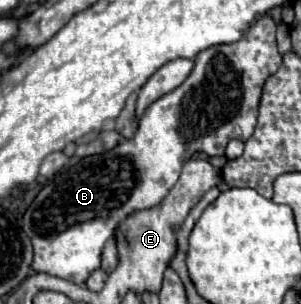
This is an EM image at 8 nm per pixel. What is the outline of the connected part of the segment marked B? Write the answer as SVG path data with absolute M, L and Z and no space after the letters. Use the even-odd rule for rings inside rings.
M269 16L259 18L259 20L249 28L249 32L243 36L243 40L239 40L239 42L235 42L235 44L219 44L219 46L213 46L213 48L203 50L203 52L195 58L195 68L193 68L193 72L189 74L189 78L187 78L179 88L175 88L173 92L161 96L159 100L155 100L155 102L145 110L145 114L143 114L141 120L139 120L137 134L135 134L131 140L123 140L119 146L115 146L115 148L109 150L109 152L103 152L103 154L97 154L97 156L89 156L89 158L81 158L81 160L75 162L73 166L69 166L69 168L65 168L63 172L59 172L59 174L57 174L57 176L35 196L35 200L31 202L31 206L27 208L27 212L23 214L23 232L31 238L33 254L35 254L33 264L31 264L33 270L35 270L35 272L45 272L45 274L51 274L51 276L57 276L57 278L63 278L63 280L73 280L75 284L83 284L83 282L89 278L89 274L91 274L93 270L101 268L101 252L103 252L103 246L105 246L107 238L115 234L117 226L119 226L129 214L133 214L133 212L137 212L137 210L147 210L147 208L159 206L161 200L167 196L167 192L175 186L175 182L177 182L177 178L179 178L179 172L181 172L181 166L185 164L185 160L189 160L189 158L191 158L193 154L197 154L197 152L205 152L207 156L223 156L223 154L225 154L225 146L227 146L229 140L237 138L237 140L245 142L245 140L251 138L251 134L253 134L253 130L255 130L255 124L257 124L257 108L259 108L261 88L263 88L265 80L267 80L271 74L277 72L279 64L281 64L281 54L277 52L277 42L275 42L275 22L273 22Z

